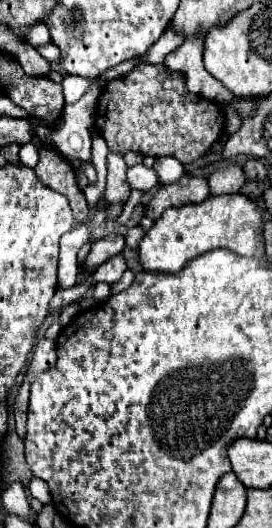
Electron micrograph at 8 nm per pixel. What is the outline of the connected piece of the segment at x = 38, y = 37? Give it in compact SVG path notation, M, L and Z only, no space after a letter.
M45 23L33 25L33 31L29 31L29 43L33 47L43 47L43 45L51 43L51 35L49 35L49 29Z

